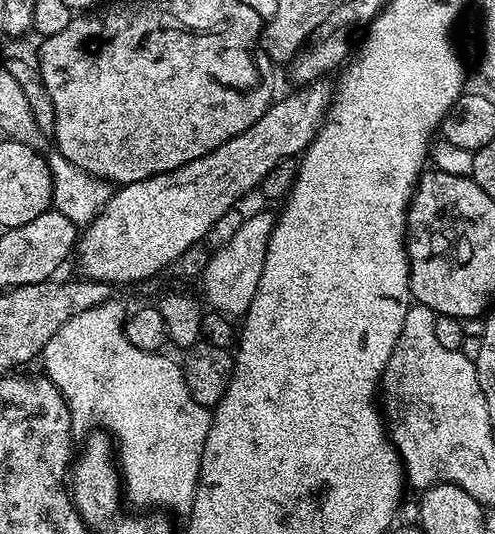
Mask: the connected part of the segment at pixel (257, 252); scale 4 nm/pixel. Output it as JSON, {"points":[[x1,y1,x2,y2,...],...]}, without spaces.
{"points":[[272,212,249,213,231,241,222,249,212,250,203,278,204,300,207,305,209,300,210,310,224,313,230,319,237,319,251,307,251,299,255,299,259,291,259,279,263,275,263,263,267,259,267,243,271,239,274,220]]}

